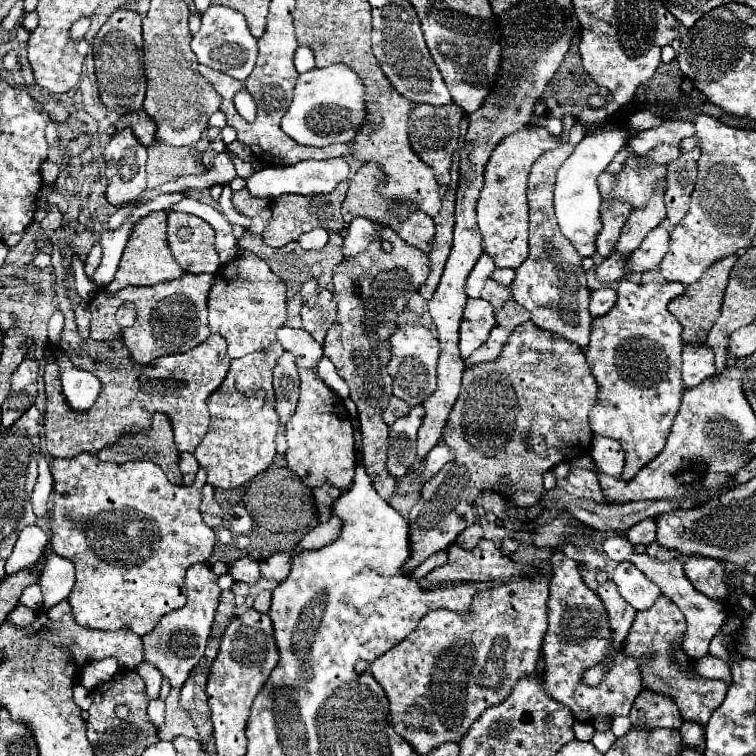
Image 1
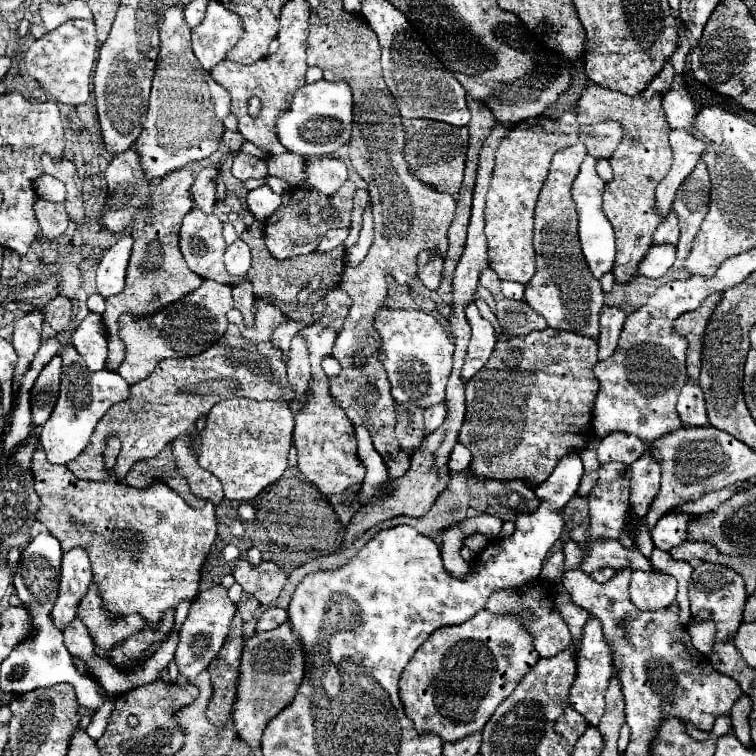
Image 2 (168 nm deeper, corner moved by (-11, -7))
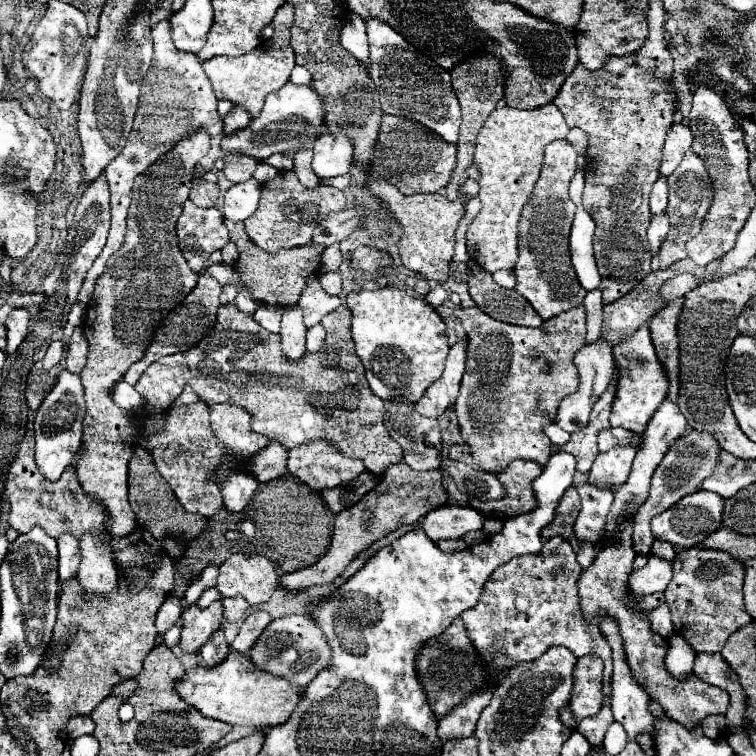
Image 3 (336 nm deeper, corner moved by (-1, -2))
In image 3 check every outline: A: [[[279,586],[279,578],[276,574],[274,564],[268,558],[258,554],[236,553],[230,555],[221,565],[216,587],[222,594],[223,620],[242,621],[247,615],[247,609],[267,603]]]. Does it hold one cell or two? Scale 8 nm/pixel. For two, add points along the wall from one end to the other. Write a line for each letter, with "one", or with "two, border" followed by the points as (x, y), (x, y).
A: two, border (222, 598), (240, 595), (248, 606)

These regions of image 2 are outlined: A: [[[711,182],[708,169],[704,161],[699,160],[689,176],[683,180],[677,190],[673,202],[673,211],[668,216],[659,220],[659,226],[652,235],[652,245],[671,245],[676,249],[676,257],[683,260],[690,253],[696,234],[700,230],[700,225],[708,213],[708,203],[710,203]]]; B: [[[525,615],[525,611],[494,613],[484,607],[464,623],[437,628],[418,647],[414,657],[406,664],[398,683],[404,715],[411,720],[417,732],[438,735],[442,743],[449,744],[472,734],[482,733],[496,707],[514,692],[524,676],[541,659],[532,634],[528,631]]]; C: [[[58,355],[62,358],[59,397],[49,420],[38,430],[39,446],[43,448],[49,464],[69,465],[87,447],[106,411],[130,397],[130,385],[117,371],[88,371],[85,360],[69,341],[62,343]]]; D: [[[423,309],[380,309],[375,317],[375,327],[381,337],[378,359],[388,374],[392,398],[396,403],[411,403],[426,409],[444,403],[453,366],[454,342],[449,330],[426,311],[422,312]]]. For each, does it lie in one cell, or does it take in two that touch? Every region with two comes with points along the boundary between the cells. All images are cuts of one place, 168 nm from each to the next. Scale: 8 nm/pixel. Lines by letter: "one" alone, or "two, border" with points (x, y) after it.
A: two, border (673, 210), (679, 227), (679, 238), (675, 247)
B: one
C: one
D: one

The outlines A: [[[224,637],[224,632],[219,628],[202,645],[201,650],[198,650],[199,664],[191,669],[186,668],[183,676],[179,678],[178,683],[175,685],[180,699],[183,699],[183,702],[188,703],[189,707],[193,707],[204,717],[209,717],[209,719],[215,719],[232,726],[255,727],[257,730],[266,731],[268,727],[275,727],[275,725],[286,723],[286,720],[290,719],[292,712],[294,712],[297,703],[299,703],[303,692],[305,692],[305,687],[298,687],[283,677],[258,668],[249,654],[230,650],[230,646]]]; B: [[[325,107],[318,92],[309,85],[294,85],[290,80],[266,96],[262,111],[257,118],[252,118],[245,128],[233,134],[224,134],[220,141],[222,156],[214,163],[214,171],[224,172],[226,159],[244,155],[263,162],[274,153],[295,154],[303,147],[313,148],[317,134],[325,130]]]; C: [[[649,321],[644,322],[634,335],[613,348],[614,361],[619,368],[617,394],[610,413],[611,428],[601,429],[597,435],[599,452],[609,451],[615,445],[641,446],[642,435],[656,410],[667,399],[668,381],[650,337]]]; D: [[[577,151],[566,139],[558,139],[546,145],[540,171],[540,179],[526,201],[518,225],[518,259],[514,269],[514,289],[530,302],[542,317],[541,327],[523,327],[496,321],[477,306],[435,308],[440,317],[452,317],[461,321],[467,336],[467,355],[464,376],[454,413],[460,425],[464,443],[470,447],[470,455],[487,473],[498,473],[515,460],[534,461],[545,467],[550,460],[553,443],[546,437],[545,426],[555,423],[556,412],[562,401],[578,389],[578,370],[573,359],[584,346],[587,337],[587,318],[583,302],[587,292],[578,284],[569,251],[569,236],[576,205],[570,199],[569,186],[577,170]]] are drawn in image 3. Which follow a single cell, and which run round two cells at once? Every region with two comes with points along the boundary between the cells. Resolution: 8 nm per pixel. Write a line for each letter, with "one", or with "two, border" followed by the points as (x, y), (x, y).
A: two, border (230, 650), (220, 662), (212, 666), (202, 666), (199, 664)
B: one
C: two, border (611, 428), (622, 427), (640, 434)
D: two, border (582, 305), (578, 304), (543, 321)

